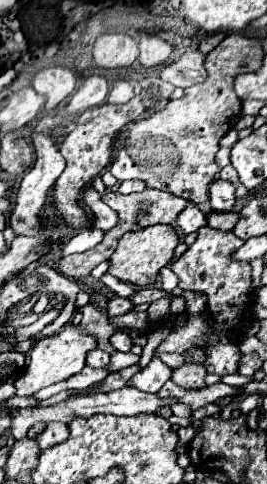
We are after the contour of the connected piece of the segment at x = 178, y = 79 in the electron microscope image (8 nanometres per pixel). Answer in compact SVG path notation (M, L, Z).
M188 51L184 53L178 61L166 65L160 69L160 77L174 87L190 87L206 79L206 69L204 69L204 53L200 51Z

